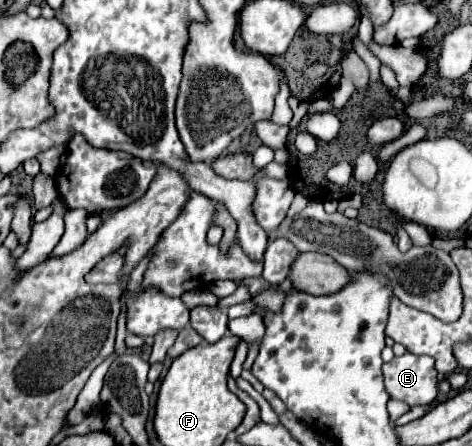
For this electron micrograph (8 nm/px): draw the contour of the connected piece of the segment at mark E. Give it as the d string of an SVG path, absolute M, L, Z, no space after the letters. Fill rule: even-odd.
M405 353L403 357L393 357L393 361L383 365L383 379L389 397L395 401L405 401L407 405L429 405L437 397L437 371L431 357L417 357L411 353Z

